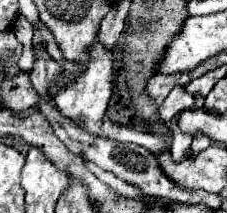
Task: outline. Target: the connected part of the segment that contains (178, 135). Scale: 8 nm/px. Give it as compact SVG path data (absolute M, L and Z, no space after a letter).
M179 114L170 121L170 130L172 131L171 155L174 161L180 162L187 158L186 151L191 146L192 137L180 132L177 126Z

